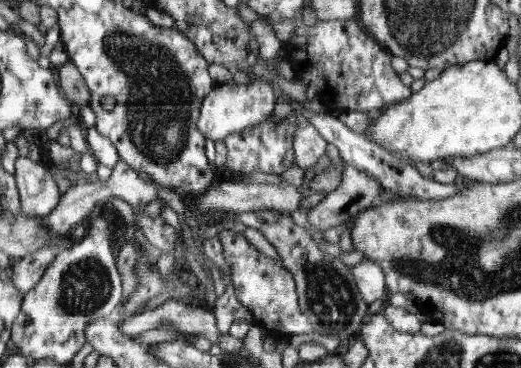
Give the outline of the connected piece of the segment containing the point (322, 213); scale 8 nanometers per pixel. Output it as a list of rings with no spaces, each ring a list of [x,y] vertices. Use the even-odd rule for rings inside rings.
[[[344,163],[342,181],[339,188],[326,193],[324,197],[307,212],[309,224],[316,230],[324,231],[331,226],[337,226],[355,217],[359,212],[380,204],[380,194],[383,188],[378,180],[371,178],[366,172]]]

